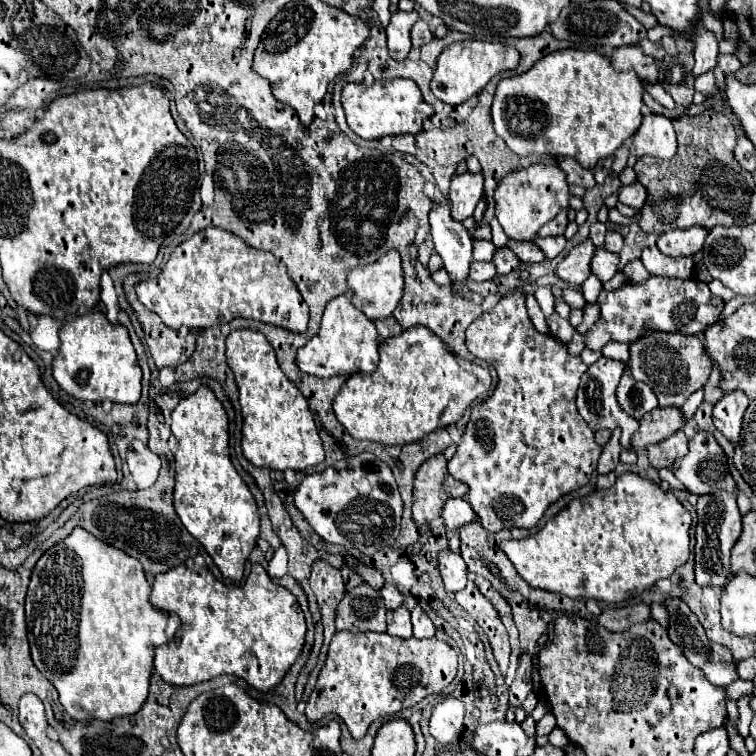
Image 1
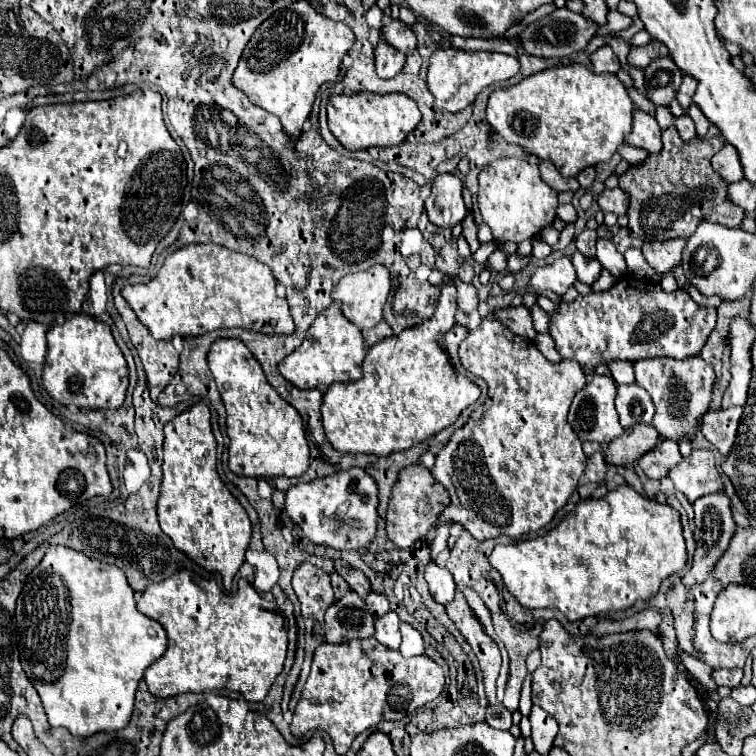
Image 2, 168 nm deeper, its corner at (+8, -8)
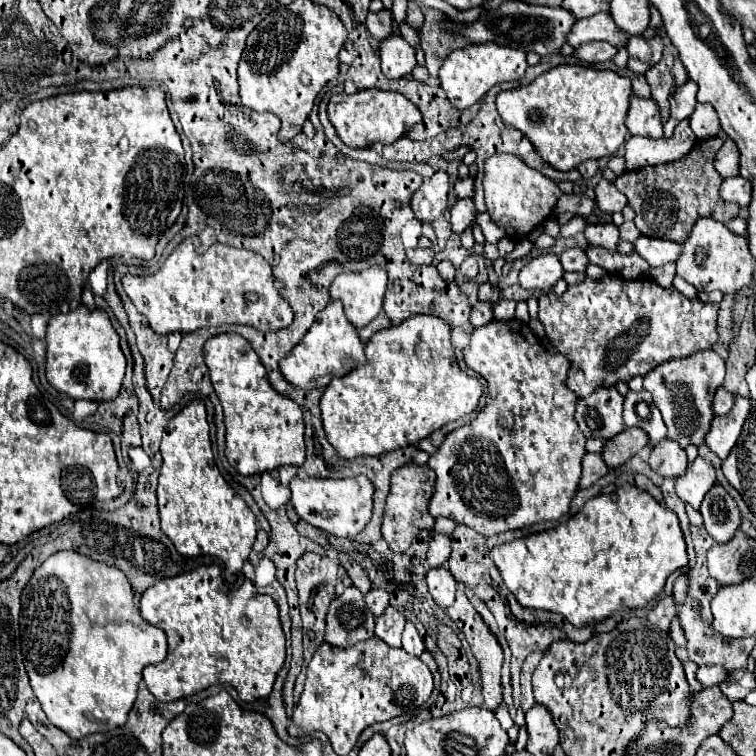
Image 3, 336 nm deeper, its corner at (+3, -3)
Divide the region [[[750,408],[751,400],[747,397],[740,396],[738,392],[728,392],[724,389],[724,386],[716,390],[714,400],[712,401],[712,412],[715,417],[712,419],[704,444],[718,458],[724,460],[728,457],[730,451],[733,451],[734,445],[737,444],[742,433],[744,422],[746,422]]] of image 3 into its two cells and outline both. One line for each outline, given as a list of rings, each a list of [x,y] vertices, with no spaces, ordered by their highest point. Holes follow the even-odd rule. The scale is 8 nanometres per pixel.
[[[721,386],[716,390],[714,395],[714,400],[712,401],[712,412],[715,416],[727,415],[732,406],[734,406],[734,394],[733,392],[728,392]]]
[[[734,394],[734,406],[724,416],[715,416],[712,419],[709,431],[706,434],[704,444],[720,459],[726,459],[730,451],[733,451],[743,430],[744,422],[749,415],[751,400]]]

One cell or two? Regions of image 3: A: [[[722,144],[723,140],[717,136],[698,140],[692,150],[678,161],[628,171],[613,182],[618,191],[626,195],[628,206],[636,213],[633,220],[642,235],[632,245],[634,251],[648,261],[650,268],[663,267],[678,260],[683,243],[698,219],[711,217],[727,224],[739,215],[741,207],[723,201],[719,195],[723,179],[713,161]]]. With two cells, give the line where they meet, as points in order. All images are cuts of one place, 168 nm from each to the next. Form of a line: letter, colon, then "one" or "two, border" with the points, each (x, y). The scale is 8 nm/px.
A: two, border (642, 235), (673, 240), (682, 244)

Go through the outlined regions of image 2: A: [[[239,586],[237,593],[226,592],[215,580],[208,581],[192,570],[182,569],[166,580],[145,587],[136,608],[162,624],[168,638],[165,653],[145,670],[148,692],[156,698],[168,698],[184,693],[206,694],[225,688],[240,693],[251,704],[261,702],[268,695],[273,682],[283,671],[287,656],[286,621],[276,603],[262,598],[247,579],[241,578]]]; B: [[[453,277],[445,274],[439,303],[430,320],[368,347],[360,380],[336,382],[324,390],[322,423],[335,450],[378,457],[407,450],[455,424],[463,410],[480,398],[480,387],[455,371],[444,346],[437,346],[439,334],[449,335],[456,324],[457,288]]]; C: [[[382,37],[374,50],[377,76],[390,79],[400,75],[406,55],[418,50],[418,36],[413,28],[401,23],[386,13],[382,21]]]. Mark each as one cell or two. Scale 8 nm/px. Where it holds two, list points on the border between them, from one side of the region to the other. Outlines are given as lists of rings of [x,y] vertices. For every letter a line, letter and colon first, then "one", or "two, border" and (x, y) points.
A: one
B: one
C: two, border (382, 35), (391, 46), (402, 51), (405, 55)

